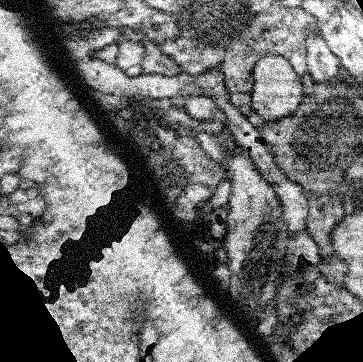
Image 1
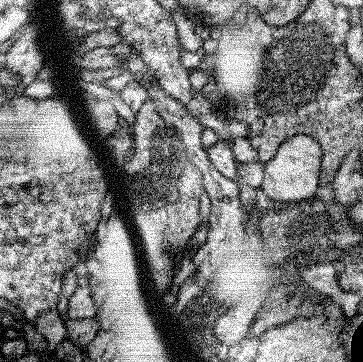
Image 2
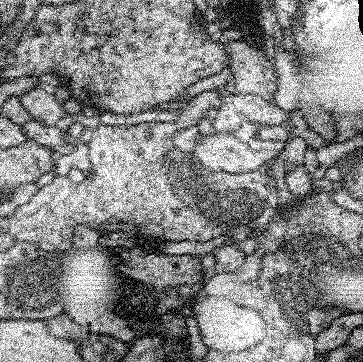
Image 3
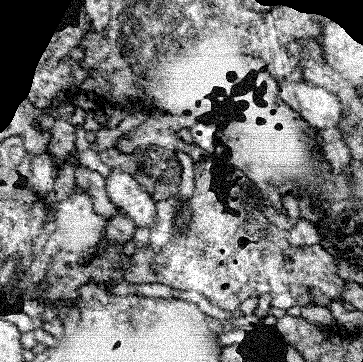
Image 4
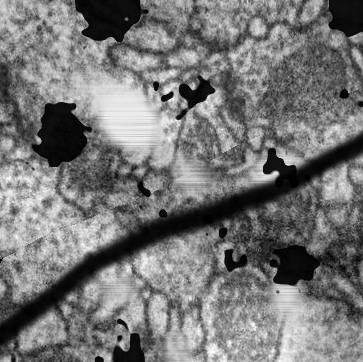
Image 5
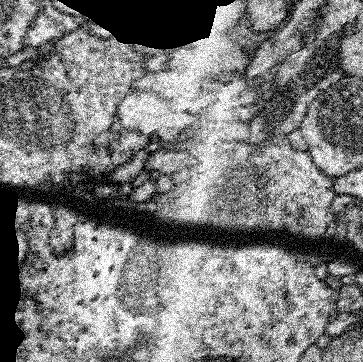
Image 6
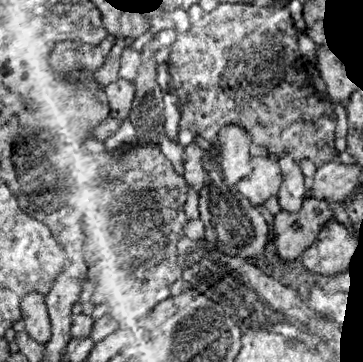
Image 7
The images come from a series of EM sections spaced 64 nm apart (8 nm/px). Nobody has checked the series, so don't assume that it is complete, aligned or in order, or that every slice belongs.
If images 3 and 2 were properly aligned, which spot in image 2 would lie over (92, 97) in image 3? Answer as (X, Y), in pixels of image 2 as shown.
(88, 247)

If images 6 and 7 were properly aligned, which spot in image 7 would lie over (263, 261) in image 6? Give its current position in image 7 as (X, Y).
(31, 270)

